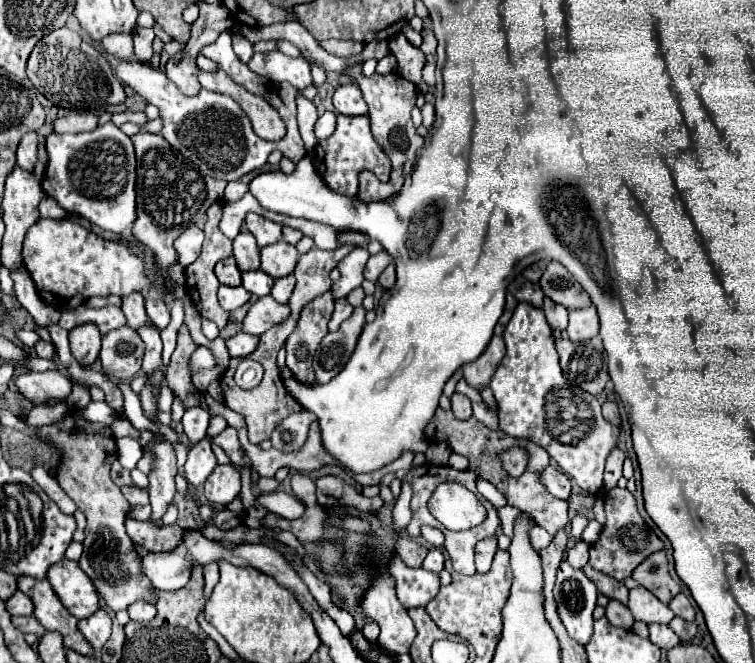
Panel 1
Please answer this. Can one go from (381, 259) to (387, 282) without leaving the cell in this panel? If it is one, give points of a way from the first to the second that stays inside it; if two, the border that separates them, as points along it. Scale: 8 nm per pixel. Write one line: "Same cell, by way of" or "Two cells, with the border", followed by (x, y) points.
Two cells, with the border (377, 283), (380, 274), (382, 274), (382, 272), (384, 272), (384, 270), (391, 263), (393, 263)

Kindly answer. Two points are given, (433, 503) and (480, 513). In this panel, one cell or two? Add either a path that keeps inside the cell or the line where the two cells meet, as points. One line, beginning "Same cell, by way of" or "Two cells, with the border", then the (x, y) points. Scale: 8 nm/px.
Same cell, by way of (456, 506)

